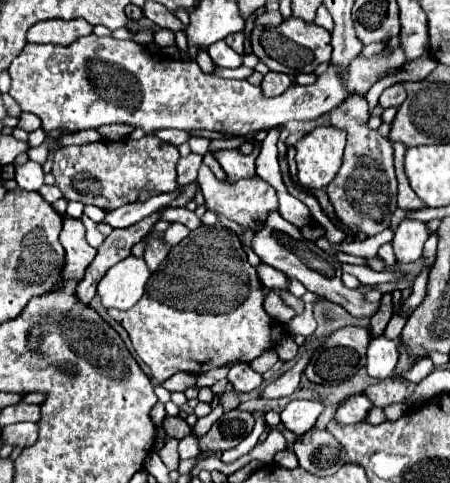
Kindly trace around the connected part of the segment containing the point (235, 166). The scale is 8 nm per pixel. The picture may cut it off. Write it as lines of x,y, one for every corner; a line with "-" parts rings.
254,148
249,155
241,153
239,149
217,149
213,151
215,159
221,163
225,169
227,177
231,183
237,183
239,179
251,179
251,175
257,175
257,157
260,153
258,148

